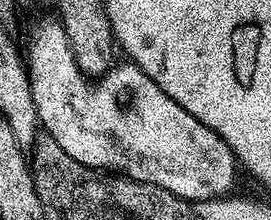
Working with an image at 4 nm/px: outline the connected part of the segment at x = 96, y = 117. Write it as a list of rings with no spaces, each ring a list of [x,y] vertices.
[[[62,21],[43,22],[31,34],[31,43],[25,46],[25,65],[27,77],[31,80],[33,104],[37,108],[39,125],[64,152],[69,152],[77,164],[85,164],[94,170],[105,170],[131,178],[137,182],[148,182],[186,198],[192,204],[207,202],[211,198],[230,195],[235,186],[237,163],[235,153],[197,116],[189,116],[177,100],[173,100],[141,68],[130,60],[112,65],[98,80],[84,76],[75,63],[69,40],[65,36]]]

